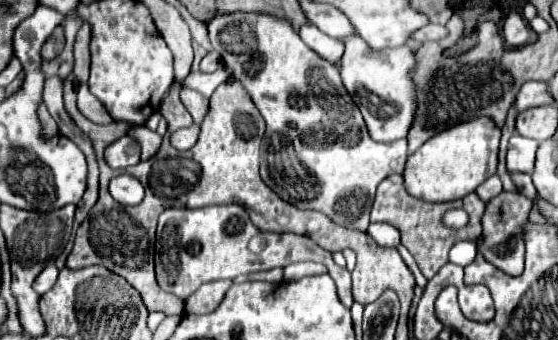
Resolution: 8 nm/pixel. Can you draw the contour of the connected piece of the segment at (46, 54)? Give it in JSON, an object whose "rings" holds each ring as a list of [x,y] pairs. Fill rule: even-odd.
{"rings":[[[58,25],[54,33],[48,37],[48,41],[42,47],[42,57],[44,59],[54,59],[60,51],[64,49],[64,27]]]}

